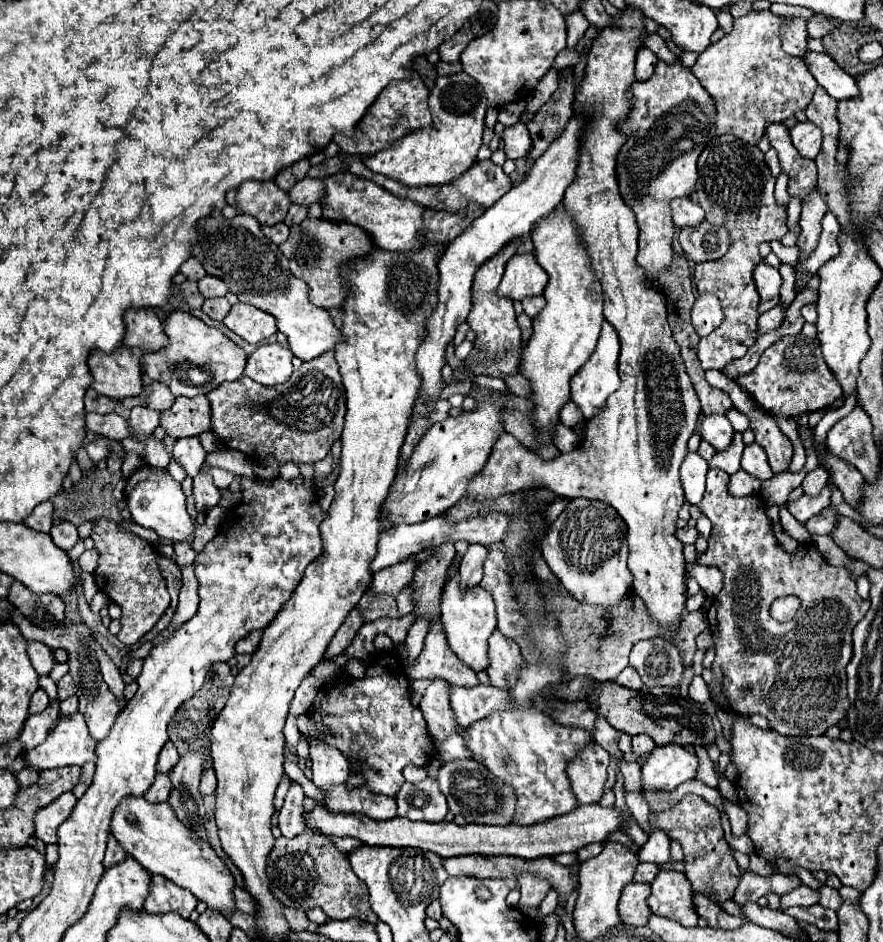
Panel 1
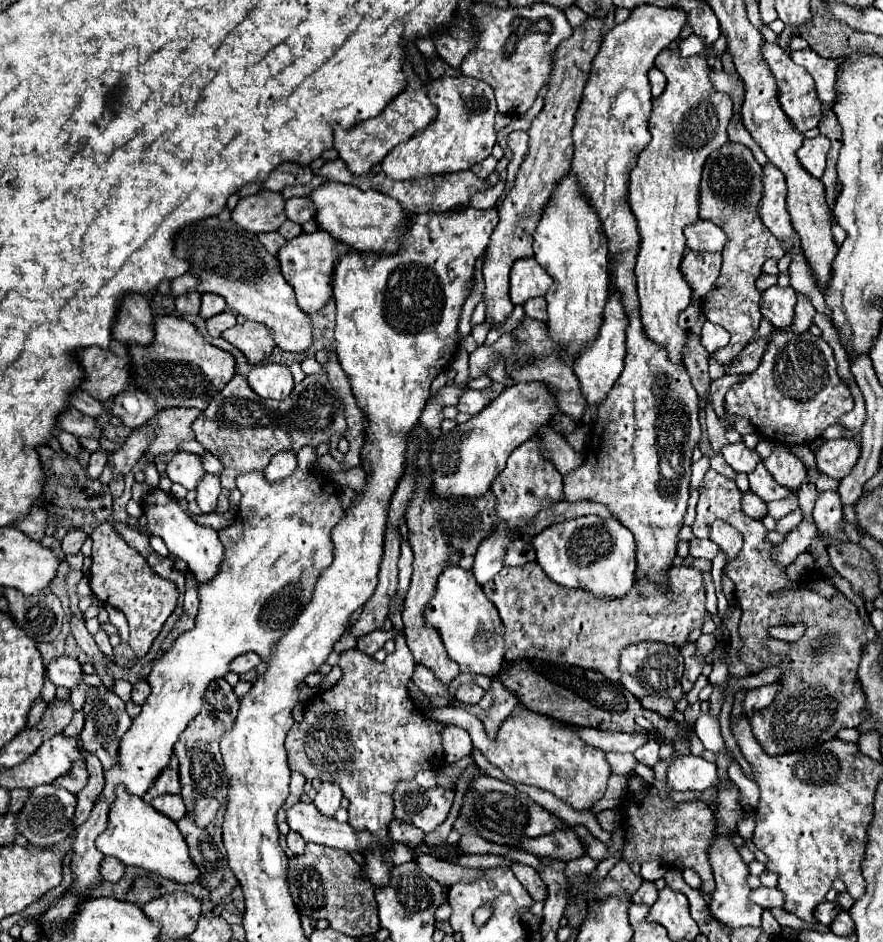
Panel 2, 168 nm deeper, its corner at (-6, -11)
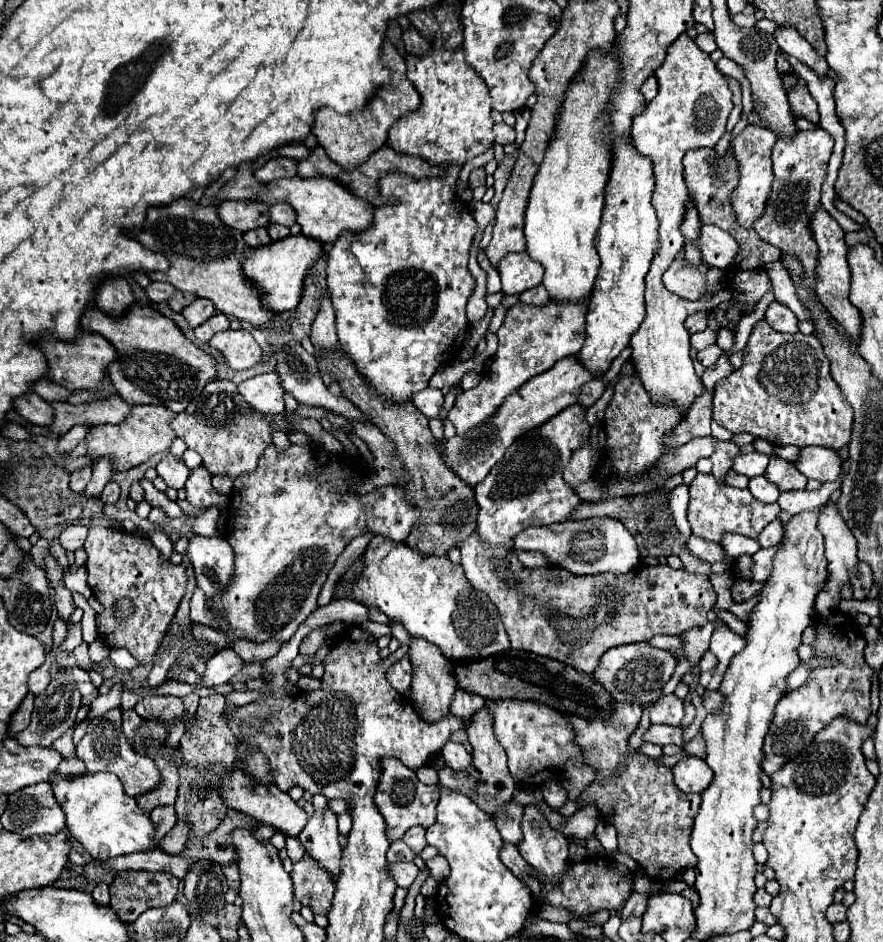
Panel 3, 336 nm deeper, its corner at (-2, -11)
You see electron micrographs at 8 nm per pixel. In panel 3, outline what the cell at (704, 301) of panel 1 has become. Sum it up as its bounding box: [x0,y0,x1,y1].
[691,329,717,351]

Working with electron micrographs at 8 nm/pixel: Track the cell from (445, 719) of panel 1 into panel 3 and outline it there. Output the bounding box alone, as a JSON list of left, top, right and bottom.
[441,741,471,771]

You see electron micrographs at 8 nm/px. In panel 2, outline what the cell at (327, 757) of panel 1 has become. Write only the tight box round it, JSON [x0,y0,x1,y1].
[315,783,343,817]

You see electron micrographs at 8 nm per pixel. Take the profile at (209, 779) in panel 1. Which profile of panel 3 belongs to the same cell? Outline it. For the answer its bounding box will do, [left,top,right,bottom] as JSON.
[161,819,191,855]

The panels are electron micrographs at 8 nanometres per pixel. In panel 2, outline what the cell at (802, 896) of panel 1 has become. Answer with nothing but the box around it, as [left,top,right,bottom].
[815,901,841,926]

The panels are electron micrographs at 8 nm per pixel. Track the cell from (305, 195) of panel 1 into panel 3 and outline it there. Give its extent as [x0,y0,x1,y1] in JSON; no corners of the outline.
[269,203,297,227]

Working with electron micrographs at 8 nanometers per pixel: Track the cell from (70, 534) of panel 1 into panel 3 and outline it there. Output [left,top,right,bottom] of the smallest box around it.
[59,525,87,551]

